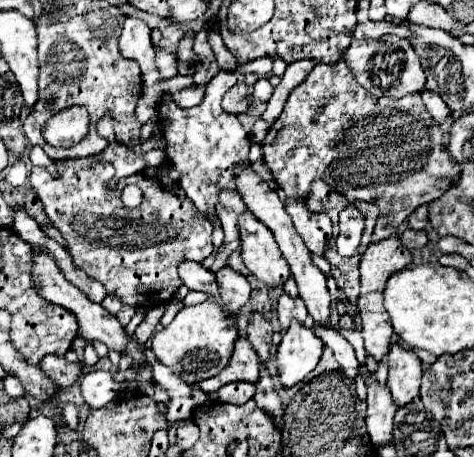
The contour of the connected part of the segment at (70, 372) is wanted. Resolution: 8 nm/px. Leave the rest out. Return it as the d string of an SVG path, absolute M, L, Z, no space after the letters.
M46 355L38 367L42 373L48 375L48 379L54 379L58 387L70 387L80 377L80 363L68 363L64 357L58 355Z

